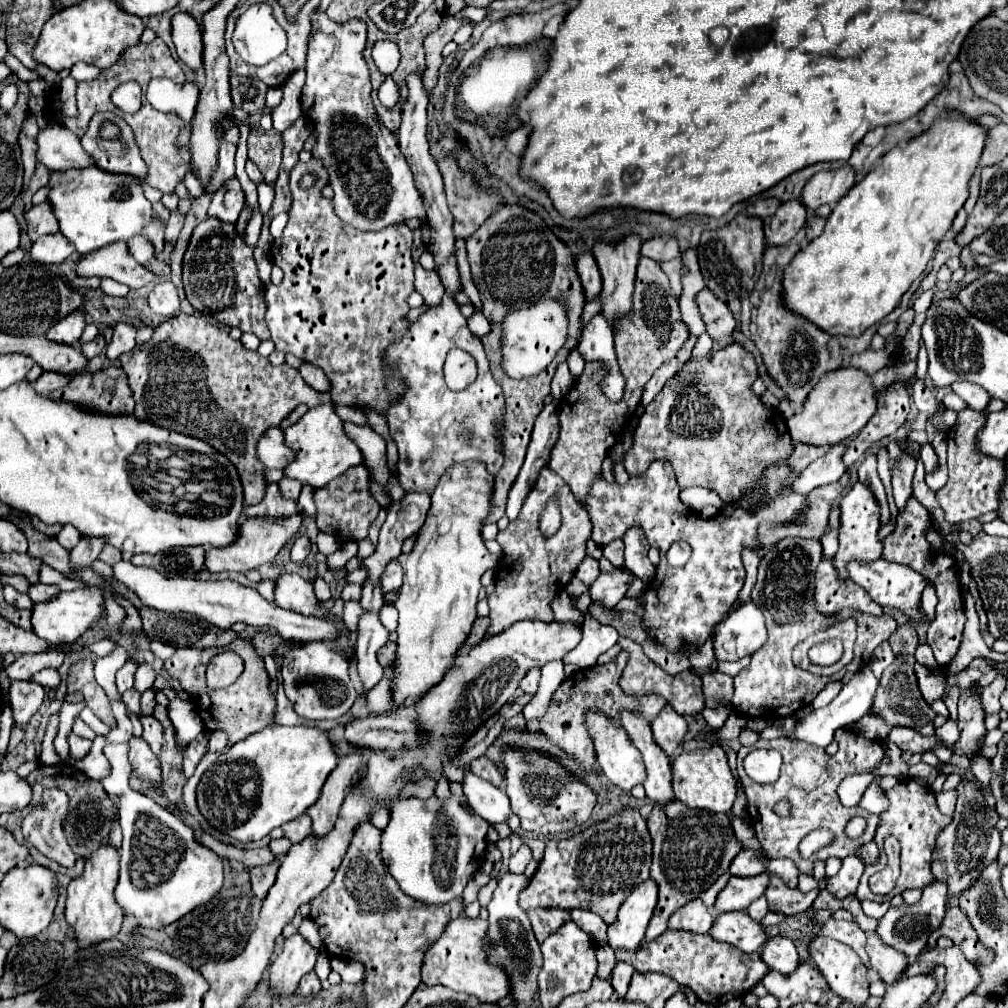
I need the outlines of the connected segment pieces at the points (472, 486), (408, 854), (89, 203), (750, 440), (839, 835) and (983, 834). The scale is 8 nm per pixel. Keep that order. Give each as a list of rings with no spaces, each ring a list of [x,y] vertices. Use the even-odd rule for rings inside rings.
[[[465,461],[447,469],[431,497],[431,509],[425,525],[417,533],[413,551],[399,555],[405,581],[395,601],[395,609],[399,611],[399,637],[391,667],[395,707],[411,707],[427,689],[439,685],[447,669],[455,665],[457,651],[471,633],[481,575],[499,563],[499,555],[489,553],[481,537],[481,521],[491,509],[493,479],[485,465],[477,461]],[[469,515],[475,519],[467,519]]]
[[[451,783],[451,799],[447,801],[441,801],[435,795],[429,799],[403,799],[403,801],[395,801],[391,809],[391,821],[385,827],[381,839],[383,861],[389,873],[393,875],[393,879],[399,883],[401,891],[421,903],[445,905],[453,899],[459,899],[467,881],[471,879],[473,873],[479,871],[485,859],[489,825],[481,817],[469,815],[461,801],[465,801],[461,783]]]
[[[91,165],[85,169],[67,169],[49,173],[47,201],[59,223],[59,231],[85,255],[93,249],[105,247],[115,241],[127,241],[133,235],[149,235],[155,253],[163,249],[165,227],[153,217],[151,203],[143,195],[141,181],[129,175],[113,175]]]
[[[731,343],[719,351],[711,349],[711,353],[707,353],[701,361],[689,359],[677,371],[677,375],[665,383],[655,401],[645,407],[645,415],[639,419],[635,429],[635,445],[625,457],[627,473],[639,475],[649,467],[651,461],[669,459],[675,469],[679,487],[709,487],[725,503],[743,497],[745,489],[751,491],[751,487],[763,479],[765,467],[785,461],[791,457],[795,447],[779,411],[775,415],[773,409],[765,409],[759,397],[753,395],[751,385],[755,379],[757,365],[751,353],[747,353],[739,343]]]
[[[843,729],[837,731],[835,737],[839,743],[839,751],[835,755],[827,755],[825,749],[819,749],[817,745],[797,741],[797,739],[773,739],[769,741],[761,739],[761,741],[757,741],[753,745],[755,749],[757,747],[777,749],[783,755],[781,775],[775,783],[769,783],[769,785],[761,785],[761,783],[751,781],[743,769],[743,759],[752,751],[752,747],[741,747],[737,751],[737,773],[739,773],[739,779],[741,779],[745,793],[747,793],[747,801],[749,801],[747,811],[751,815],[751,823],[757,831],[757,839],[759,839],[761,847],[765,849],[767,857],[771,857],[771,859],[777,859],[777,857],[791,859],[797,865],[797,869],[805,875],[813,875],[813,863],[815,861],[827,861],[829,857],[843,859],[847,855],[853,855],[857,847],[865,845],[873,839],[877,823],[879,823],[877,815],[871,815],[871,813],[863,811],[861,807],[851,807],[851,809],[843,807],[839,797],[837,797],[837,787],[849,773],[865,773],[865,771],[871,771],[873,767],[877,767],[879,761],[883,759],[883,743],[879,739],[865,739],[863,735],[859,735],[855,731],[843,731]],[[779,799],[787,799],[791,803],[791,817],[783,819],[783,817],[773,813],[773,805]],[[805,799],[807,799],[807,809],[793,809],[793,803],[799,803]],[[855,815],[863,817],[867,821],[867,827],[859,839],[849,839],[845,835],[845,825]],[[819,827],[827,827],[827,829],[835,831],[835,841],[829,847],[817,851],[811,859],[801,859],[797,845],[801,843],[801,839],[805,835],[809,835],[813,829],[819,829]]]
[[[963,777],[961,785],[957,785],[957,791],[959,791],[959,799],[957,799],[953,823],[939,833],[935,853],[933,853],[933,863],[931,863],[935,879],[947,885],[949,899],[959,897],[965,885],[975,885],[975,877],[979,877],[979,869],[995,861],[1003,845],[1001,833],[995,829],[999,815],[995,809],[985,807],[983,795],[977,791],[977,787]]]

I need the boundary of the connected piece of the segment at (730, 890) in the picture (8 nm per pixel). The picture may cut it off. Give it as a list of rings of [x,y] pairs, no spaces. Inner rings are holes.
[[[763,873],[759,877],[731,877],[729,883],[723,887],[723,891],[717,895],[715,909],[721,913],[727,911],[745,911],[755,899],[759,899],[769,883],[769,873]]]

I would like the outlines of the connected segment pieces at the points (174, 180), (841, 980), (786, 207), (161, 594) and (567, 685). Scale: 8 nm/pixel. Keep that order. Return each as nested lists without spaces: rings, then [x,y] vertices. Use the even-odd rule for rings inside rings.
[[[143,99],[143,105],[135,115],[127,115],[125,119],[137,131],[137,145],[141,147],[141,157],[149,167],[149,175],[145,183],[163,193],[173,193],[177,183],[181,183],[185,175],[191,171],[191,151],[189,151],[191,123],[185,123],[175,113],[161,113],[153,109],[147,99]],[[135,121],[137,121],[137,127],[133,125]]]
[[[817,937],[809,943],[809,953],[817,969],[829,981],[833,993],[855,1007],[861,1007],[867,1001],[867,967],[859,961],[859,955],[853,953],[851,947],[829,937]]]
[[[801,201],[783,203],[775,215],[765,217],[765,241],[767,245],[785,245],[807,221],[807,209]]]
[[[119,561],[117,565],[113,565],[113,575],[121,583],[125,583],[133,593],[137,593],[143,605],[155,607],[165,613],[175,613],[175,615],[177,613],[199,615],[205,621],[217,625],[219,629],[229,629],[233,623],[243,621],[253,627],[273,627],[285,641],[295,641],[295,643],[333,641],[335,635],[339,635],[339,629],[333,621],[319,619],[319,617],[305,617],[295,611],[279,609],[279,605],[265,601],[255,589],[245,587],[231,579],[225,579],[225,581],[199,581],[199,579],[185,579],[185,577],[167,579],[155,569],[135,567],[129,561]]]
[[[621,651],[615,661],[607,663],[607,665],[591,667],[591,679],[589,679],[589,669],[575,671],[573,675],[569,675],[559,685],[559,689],[555,691],[555,695],[551,699],[551,705],[549,705],[549,711],[543,715],[543,719],[529,721],[527,729],[529,731],[543,731],[555,745],[559,745],[565,753],[573,755],[585,767],[585,771],[591,771],[591,767],[595,763],[595,747],[593,747],[593,741],[591,741],[591,735],[589,735],[587,727],[585,727],[585,713],[587,711],[603,713],[603,715],[607,715],[611,719],[617,719],[617,721],[619,721],[621,711],[633,711],[633,713],[639,713],[651,725],[651,721],[667,705],[667,701],[663,701],[663,697],[659,697],[659,695],[631,697],[631,695],[625,695],[621,691],[619,677],[621,677],[621,671],[623,671],[627,659],[629,659],[629,653]]]

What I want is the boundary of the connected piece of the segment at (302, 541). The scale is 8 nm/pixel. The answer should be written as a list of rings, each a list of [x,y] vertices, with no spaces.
[[[297,537],[293,547],[291,547],[291,559],[301,563],[309,555],[309,551],[311,551],[311,541],[307,537]]]

